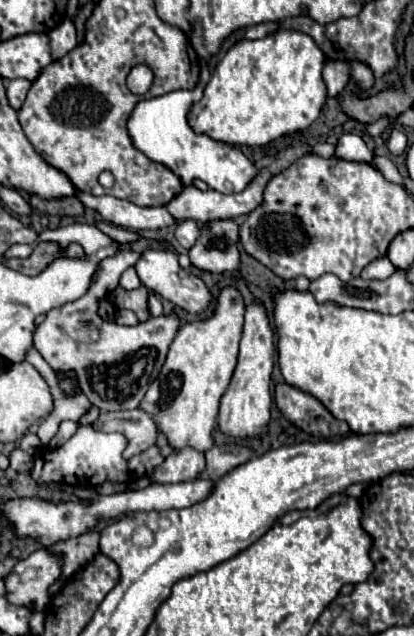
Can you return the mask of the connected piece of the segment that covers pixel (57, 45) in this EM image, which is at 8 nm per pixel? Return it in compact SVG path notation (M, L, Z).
M69 17L61 25L57 25L53 31L49 31L49 45L51 45L53 61L61 59L71 49L75 49L75 25Z

